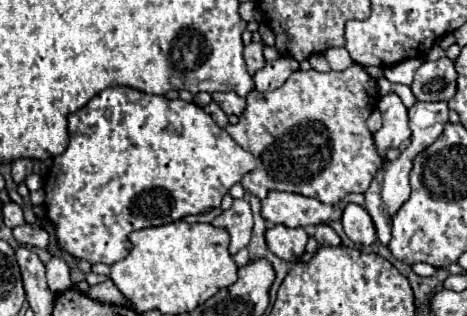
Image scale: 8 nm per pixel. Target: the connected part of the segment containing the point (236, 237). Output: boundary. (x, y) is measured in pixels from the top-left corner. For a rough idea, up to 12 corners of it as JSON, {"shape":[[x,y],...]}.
{"shape":[[234,200],[212,224],[228,230],[230,254],[250,242],[250,204]]}

